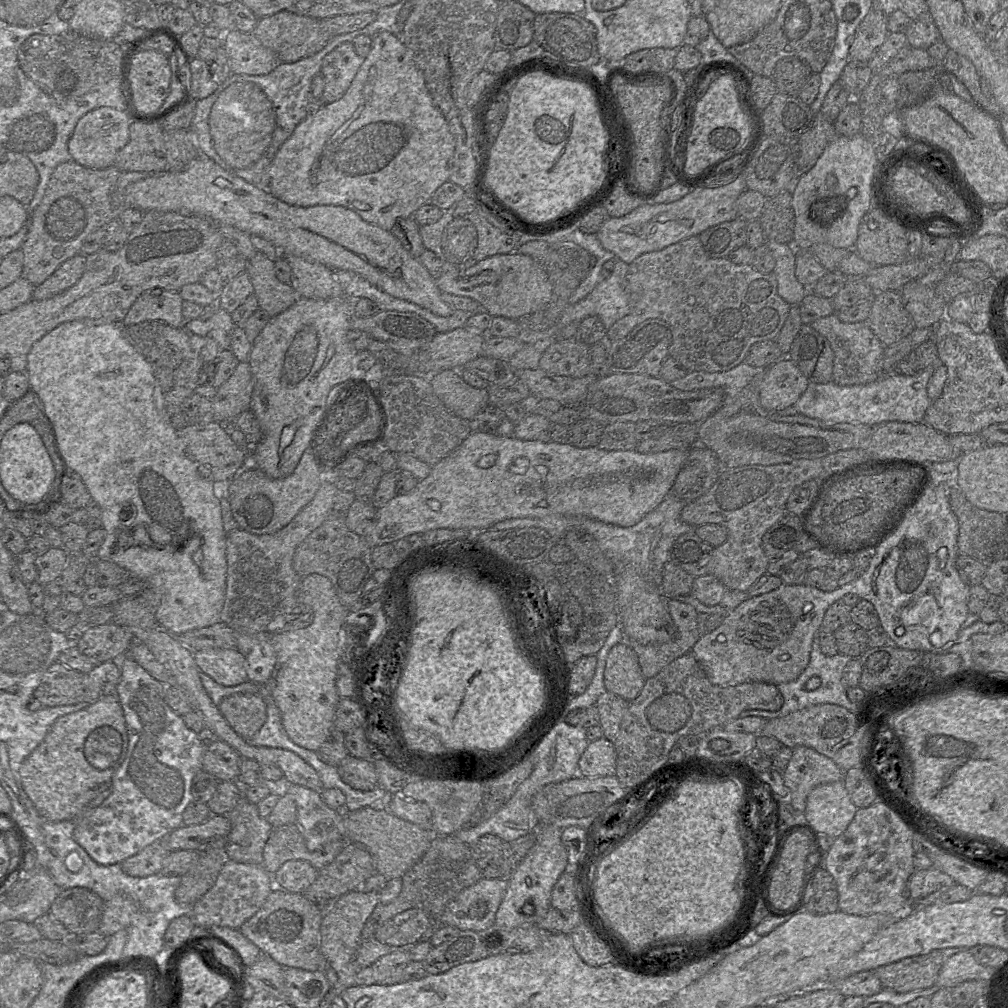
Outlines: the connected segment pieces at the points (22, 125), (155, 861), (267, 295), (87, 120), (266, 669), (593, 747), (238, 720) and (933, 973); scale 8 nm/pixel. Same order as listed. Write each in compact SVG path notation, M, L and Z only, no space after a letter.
M33 114L12 126L5 147L19 153L42 152L49 149L54 140L54 123L46 115Z
M164 839L146 846L121 863L123 872L131 877L148 877L160 873L164 860L170 854L164 847Z
M257 251L248 260L246 268L258 306L270 318L286 310L298 298L297 293L290 284L284 284L277 279L274 271L274 262L262 252Z
M100 107L86 113L77 123L68 141L68 151L77 164L91 169L106 169L114 166L117 154L129 141L132 121L124 111Z
M260 642L246 655L248 681L266 685L276 664L276 654L268 642Z
M604 736L588 743L579 761L579 775L601 777L616 775L616 750Z
M232 694L222 700L218 709L233 731L245 740L257 733L267 718L266 703L258 694Z
M942 950L907 957L875 969L884 990L898 993L924 990L937 984L945 961Z

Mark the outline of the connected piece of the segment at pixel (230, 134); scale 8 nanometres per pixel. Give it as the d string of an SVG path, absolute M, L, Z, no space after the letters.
M404 1L380 8L376 18L366 27L333 36L322 50L297 62L281 62L266 75L231 74L210 96L196 100L190 130L200 155L213 160L228 173L250 184L267 189L270 165L279 148L307 116L313 78L320 73L324 57L344 42L359 35L373 37L388 31L400 37L398 22Z

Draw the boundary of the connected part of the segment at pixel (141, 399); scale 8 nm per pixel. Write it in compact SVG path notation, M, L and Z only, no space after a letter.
M76 320L62 323L38 340L27 357L26 375L30 389L36 393L41 407L54 426L58 444L65 457L69 471L80 475L91 498L96 501L102 511L100 517L105 539L98 550L96 560L111 561L126 569L132 577L143 580L159 596L156 612L158 626L174 636L187 631L204 628L220 622L226 594L226 535L224 531L219 484L213 481L211 470L191 459L182 449L177 430L167 422L167 414L160 386L158 385L150 364L136 351L125 336L125 328L121 323L109 321Z

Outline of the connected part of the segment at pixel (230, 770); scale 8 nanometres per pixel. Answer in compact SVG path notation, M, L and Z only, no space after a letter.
M216 740L204 748L202 769L219 781L238 781L242 757L229 745Z

